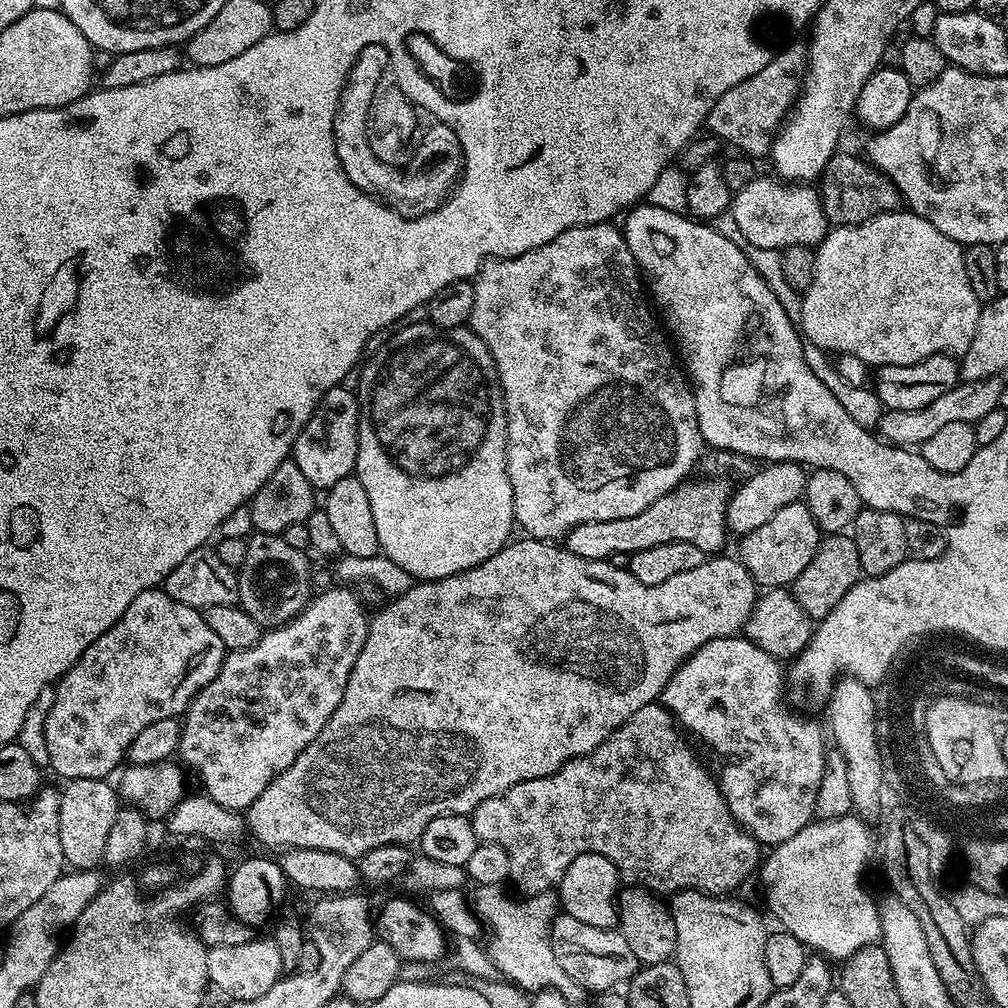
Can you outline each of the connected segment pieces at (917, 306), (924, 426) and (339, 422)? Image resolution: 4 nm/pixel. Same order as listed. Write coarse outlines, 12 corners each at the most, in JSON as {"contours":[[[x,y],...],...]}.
{"contours":[[[924,216],[836,226],[803,339],[864,364],[963,354],[982,302]],[[1003,375],[954,385],[922,410],[885,411],[878,432],[922,446],[941,426],[1000,407]],[[320,399],[290,459],[313,489],[355,473],[360,402]]]}

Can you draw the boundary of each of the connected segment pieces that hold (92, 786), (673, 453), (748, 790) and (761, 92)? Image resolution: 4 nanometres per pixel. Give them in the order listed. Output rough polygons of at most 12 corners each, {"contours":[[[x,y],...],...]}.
{"contours":[[[107,779],[67,781],[58,834],[65,865],[104,858],[118,811]],[[612,222],[474,277],[515,523],[634,518],[706,448]],[[737,634],[662,697],[724,759],[761,846],[813,823],[825,729],[784,709],[781,661]],[[796,52],[714,102],[707,131],[767,157],[798,95]]]}

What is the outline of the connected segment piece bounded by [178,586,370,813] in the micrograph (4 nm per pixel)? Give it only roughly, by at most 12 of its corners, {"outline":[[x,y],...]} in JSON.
{"outline":[[351,587],[228,652],[179,759],[247,810],[322,734],[370,616]]}

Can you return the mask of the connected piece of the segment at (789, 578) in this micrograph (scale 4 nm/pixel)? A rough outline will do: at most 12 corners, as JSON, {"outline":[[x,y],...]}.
{"outline":[[807,504],[739,537],[738,559],[761,589],[792,585],[822,533]]}

